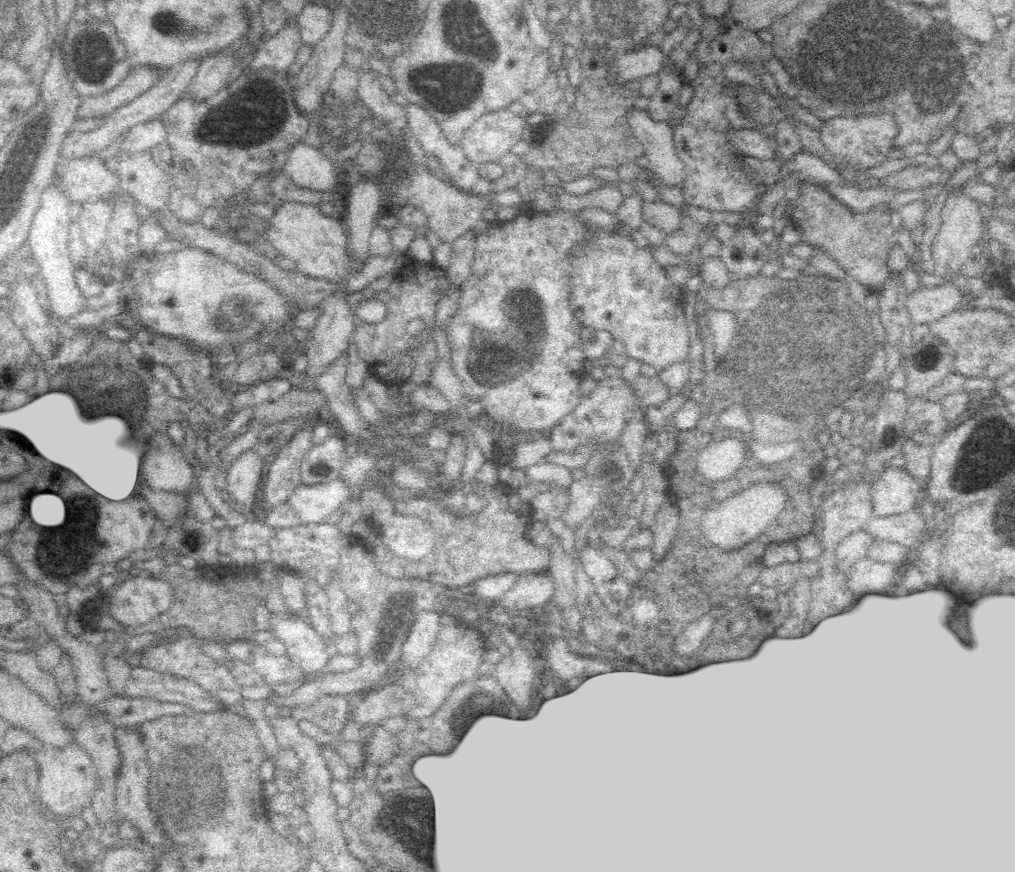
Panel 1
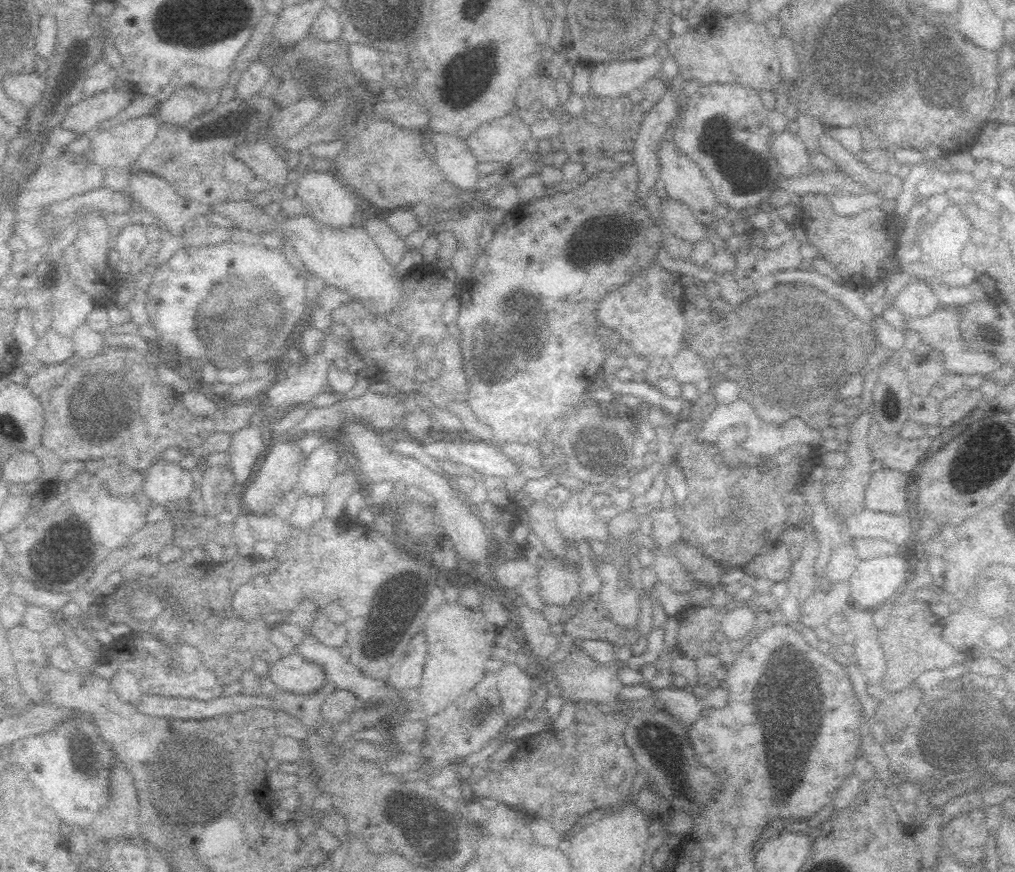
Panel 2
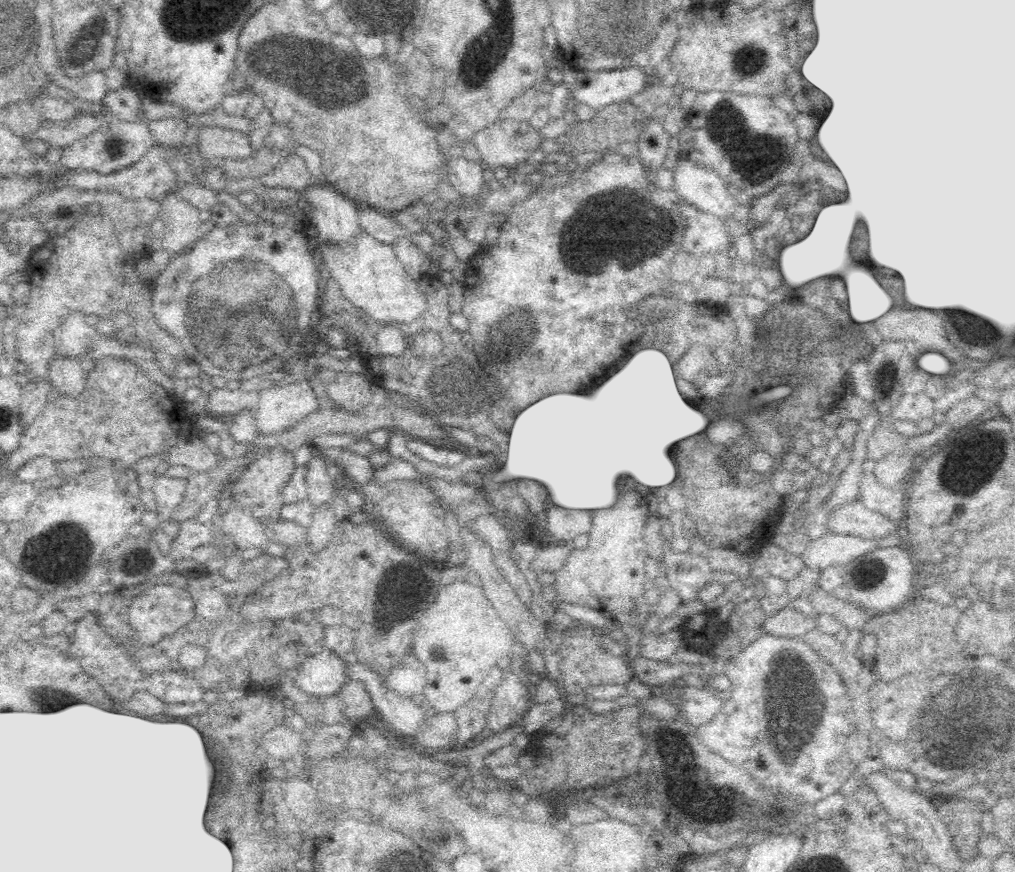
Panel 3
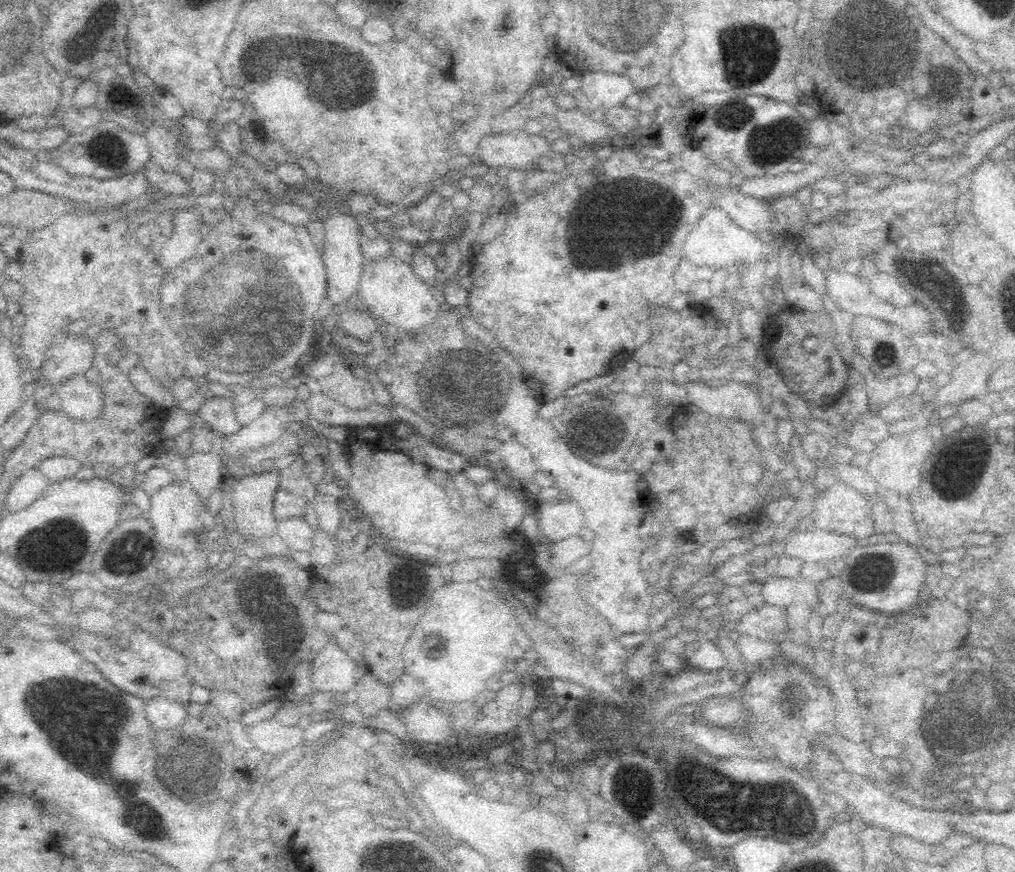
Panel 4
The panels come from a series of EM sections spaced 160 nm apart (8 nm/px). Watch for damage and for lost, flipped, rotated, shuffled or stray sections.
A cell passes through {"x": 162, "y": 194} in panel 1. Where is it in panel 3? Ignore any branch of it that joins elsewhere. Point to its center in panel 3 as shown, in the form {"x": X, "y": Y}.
{"x": 183, "y": 222}

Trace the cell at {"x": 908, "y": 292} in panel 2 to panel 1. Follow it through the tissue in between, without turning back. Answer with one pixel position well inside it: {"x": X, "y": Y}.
{"x": 929, "y": 303}

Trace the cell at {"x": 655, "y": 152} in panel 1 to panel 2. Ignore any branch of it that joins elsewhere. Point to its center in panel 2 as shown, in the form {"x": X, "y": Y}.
{"x": 683, "y": 180}

